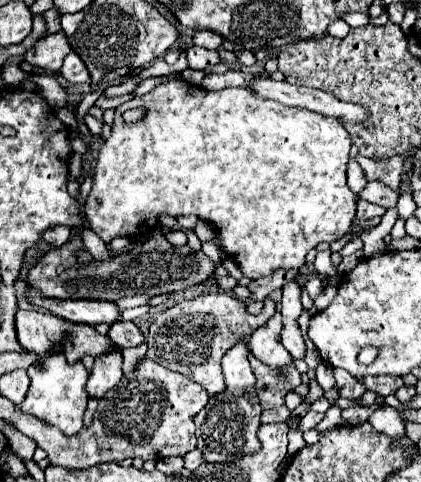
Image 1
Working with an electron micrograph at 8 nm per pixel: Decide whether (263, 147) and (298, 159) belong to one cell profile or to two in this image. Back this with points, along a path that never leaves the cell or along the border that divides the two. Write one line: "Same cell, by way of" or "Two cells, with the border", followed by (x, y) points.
Same cell, by way of (281, 156)

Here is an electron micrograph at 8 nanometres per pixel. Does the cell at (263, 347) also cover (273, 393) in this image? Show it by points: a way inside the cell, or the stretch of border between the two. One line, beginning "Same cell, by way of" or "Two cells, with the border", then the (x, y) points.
Two cells, with the border (250, 353), (252, 353), (256, 357), (256, 360), (259, 360), (261, 363), (264, 363), (265, 367), (269, 367), (271, 371), (276, 373)

